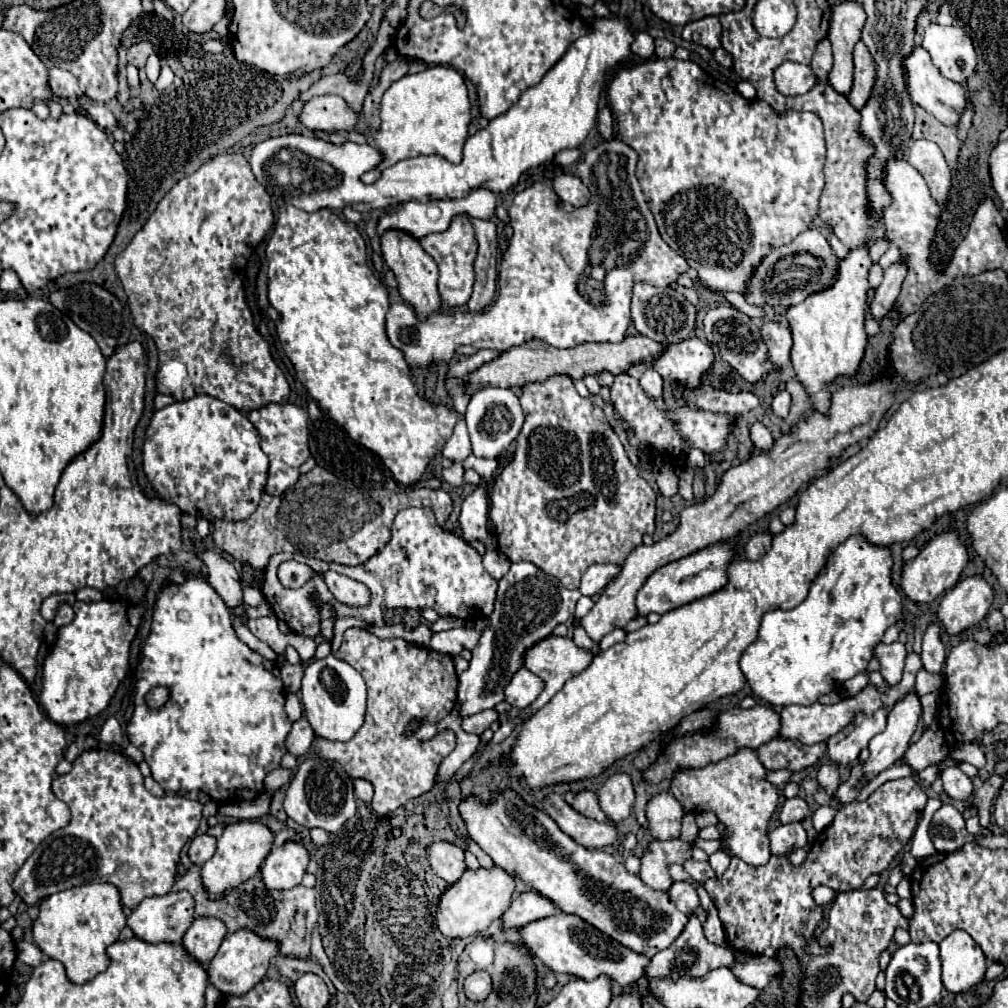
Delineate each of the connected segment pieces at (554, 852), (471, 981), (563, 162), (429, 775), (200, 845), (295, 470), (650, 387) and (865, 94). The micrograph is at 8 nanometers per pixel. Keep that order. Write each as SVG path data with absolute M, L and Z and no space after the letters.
M503 792L495 796L495 802L489 806L481 806L475 798L469 798L459 804L459 812L467 824L469 836L493 858L495 866L503 868L509 876L519 878L527 888L539 892L543 898L551 900L557 910L575 914L587 924L595 926L603 934L611 936L613 940L621 942L623 946L645 954L655 956L659 950L669 948L673 940L681 934L681 930L687 924L687 916L673 904L667 892L659 892L653 888L647 888L639 876L633 876L625 870L621 862L617 862L611 854L601 850L587 850L579 846L575 840L571 840L565 832L559 830L555 820L551 820L547 814L535 810L533 806L525 804L519 796L513 792Z
M473 972L463 986L469 1000L483 1002L491 994L491 976L487 972Z
M578 148L563 150L554 158L554 163L562 167L568 166L576 162L580 157L580 150Z
M349 628L343 634L343 642L341 642L339 650L335 652L335 656L339 656L347 664L351 664L363 676L363 680L367 684L365 724L349 742L331 742L325 738L317 738L315 754L319 758L339 762L351 778L369 780L375 788L371 808L377 814L385 816L387 812L395 812L397 808L401 808L407 800L413 800L413 798L429 792L435 784L439 764L445 760L445 756L449 756L456 746L456 736L451 730L438 732L429 742L421 742L415 736L403 736L405 724L409 720L413 720L413 718L445 718L451 712L451 704L457 698L457 674L453 668L453 658L447 654L439 654L439 652L409 644L401 638L381 640L365 628Z
M201 834L201 836L195 836L189 844L189 860L197 866L203 866L213 854L215 854L215 838L207 836L207 834Z
M267 404L263 408L251 410L249 420L255 424L261 434L261 444L269 456L269 476L267 476L267 494L281 496L295 480L299 480L299 466L309 458L307 446L307 412L295 404Z
M649 364L647 366L647 372L641 376L641 386L643 386L643 390L655 400L655 404L659 406L659 408L665 408L663 406L663 400L661 400L661 390L663 390L663 378L659 376L659 372L655 372L655 368L653 368L653 364Z
M857 42L853 60L855 60L855 82L851 92L847 94L847 100L857 110L861 110L863 104L867 104L867 100L871 98L871 88L875 86L875 60L871 60L871 52L863 42Z

